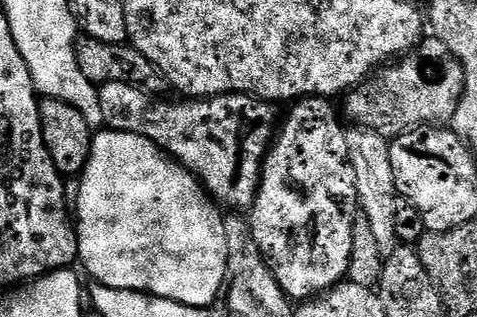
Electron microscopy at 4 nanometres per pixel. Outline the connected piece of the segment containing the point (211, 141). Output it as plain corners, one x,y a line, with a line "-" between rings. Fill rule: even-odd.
108,82
101,85
98,88
98,97
100,111
104,113
104,125
109,131
131,132
151,140
156,147
161,148
192,175
198,177
198,183
219,205
227,204
230,210
253,208
254,200
258,196
258,186
262,183
262,162
274,142
276,125
280,120
280,116
274,113
273,103
260,100
257,96
246,96
243,92
230,92
227,96
162,100
166,98
151,94
141,86
124,82

